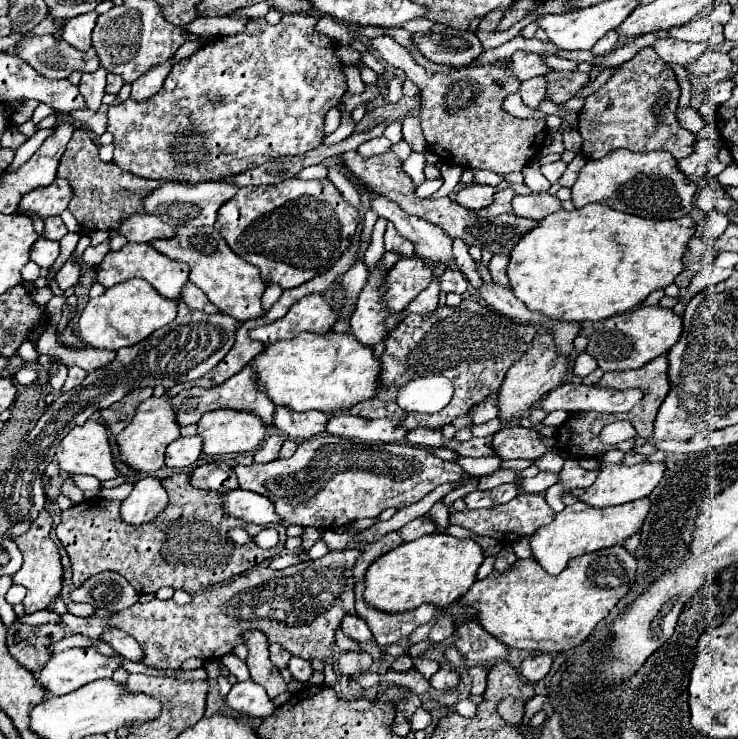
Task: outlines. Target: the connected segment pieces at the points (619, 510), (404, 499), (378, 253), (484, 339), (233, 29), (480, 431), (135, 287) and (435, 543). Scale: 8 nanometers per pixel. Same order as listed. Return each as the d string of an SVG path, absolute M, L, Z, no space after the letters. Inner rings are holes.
M642 497L634 503L602 507L602 509L592 507L584 501L578 501L570 507L564 507L560 513L556 513L556 517L550 525L538 529L538 533L534 533L530 537L532 555L534 555L536 561L540 561L540 565L550 575L558 575L570 559L580 557L584 553L592 553L592 551L600 551L600 549L606 549L606 547L620 545L628 537L638 533L642 529L642 523L644 523L646 515L648 515L648 509L650 509L650 499L648 497Z
M326 433L304 439L290 459L274 459L264 465L252 463L248 467L236 465L234 473L238 477L238 487L268 497L286 525L316 527L318 531L336 531L352 521L376 517L388 507L408 507L442 483L468 485L474 479L478 489L488 491L502 483L516 483L520 477L516 469L498 469L496 473L474 477L458 463L432 455L426 447L364 443Z
M378 217L378 221L374 225L372 241L370 241L370 247L368 247L366 257L364 257L368 271L374 267L374 261L378 261L378 257L382 257L382 253L384 253L384 231L386 231L386 223L388 223L386 219Z
M464 297L458 307L436 307L426 317L410 313L392 331L390 339L386 341L386 351L380 357L380 383L384 391L380 391L374 399L362 401L362 405L354 405L354 409L348 409L344 413L364 419L398 419L398 425L406 431L416 427L442 429L454 419L466 415L470 407L478 405L490 393L496 393L502 387L506 371L532 347L532 339L536 337L536 333L536 327L516 323L504 315L498 315L474 297ZM424 375L448 377L454 383L452 401L440 413L404 413L396 403L398 391L408 381Z
M200 17L186 25L186 29L198 37L218 37L218 35L238 35L246 29L250 19L230 19L230 17Z
M494 418L482 425L474 425L472 427L472 434L475 437L483 437L491 439L503 427L499 418Z
M128 279L124 283L106 289L104 295L88 301L78 319L78 337L90 347L118 351L120 347L140 343L156 329L170 323L174 317L176 317L176 301L158 295L158 291L144 279Z
M446 533L424 535L416 541L402 543L368 567L364 599L368 605L386 613L416 609L422 603L448 607L474 585L482 561L484 551L474 539L458 539Z

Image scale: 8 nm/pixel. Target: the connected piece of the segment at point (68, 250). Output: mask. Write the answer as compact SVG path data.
M66 233L66 235L64 235L64 239L60 241L60 247L62 247L60 259L54 263L54 269L56 269L56 271L70 259L70 255L72 255L72 251L74 251L74 247L76 247L76 243L78 243L79 239L80 235L78 235L78 233Z

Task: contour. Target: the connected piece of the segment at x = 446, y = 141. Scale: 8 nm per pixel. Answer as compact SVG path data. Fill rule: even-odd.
M376 37L370 41L370 47L392 67L404 69L408 79L420 87L420 127L430 151L444 163L508 175L518 173L530 159L538 157L548 133L546 121L534 117L518 119L502 109L502 99L518 87L512 73L502 73L504 63L464 67L452 73L428 73L392 37Z

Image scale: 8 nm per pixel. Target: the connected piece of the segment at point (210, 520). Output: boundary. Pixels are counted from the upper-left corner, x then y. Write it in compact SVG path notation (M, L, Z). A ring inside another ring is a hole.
M186 471L162 479L162 485L168 491L170 503L166 507L166 513L162 513L162 517L158 517L158 521L152 521L150 525L126 525L118 513L120 501L110 501L104 497L86 499L62 511L56 535L70 555L72 583L76 587L94 573L116 571L140 595L156 593L166 585L184 589L194 595L208 585L242 575L250 567L282 553L286 543L286 527L282 523L252 525L226 515L218 493L192 487L190 475ZM230 527L242 527L252 537L266 527L274 527L280 533L280 541L272 549L262 549L256 543L236 547L226 535Z

